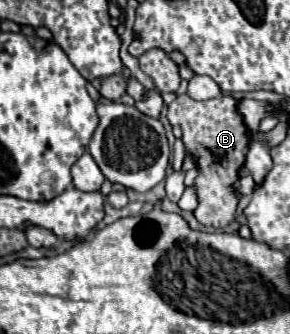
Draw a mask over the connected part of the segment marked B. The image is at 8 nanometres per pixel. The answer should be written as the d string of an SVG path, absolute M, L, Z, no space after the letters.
M179 95L169 105L167 119L183 129L185 149L187 153L197 157L197 165L201 169L201 175L195 181L199 195L199 207L195 209L197 221L215 229L229 225L235 219L235 207L239 201L233 183L245 163L245 153L249 145L249 133L237 111L235 97L219 95L209 101L195 101L187 95Z

